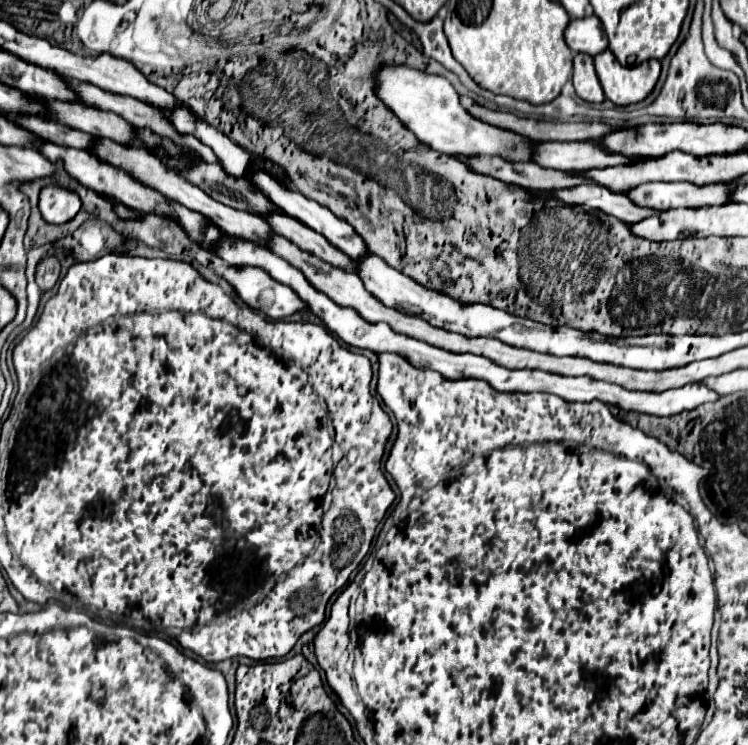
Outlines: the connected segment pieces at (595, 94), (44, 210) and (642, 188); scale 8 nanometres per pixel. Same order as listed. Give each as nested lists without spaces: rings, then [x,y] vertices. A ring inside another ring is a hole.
[[[576,54],[574,56],[574,76],[572,76],[576,94],[586,100],[586,102],[602,102],[604,92],[600,86],[600,80],[594,72],[594,62],[592,56],[588,54]]]
[[[46,186],[40,192],[40,214],[48,224],[64,224],[72,220],[80,210],[80,198],[76,192],[58,186]]]
[[[646,182],[630,188],[626,196],[642,208],[694,208],[700,204],[726,204],[726,186],[694,186],[686,182]]]

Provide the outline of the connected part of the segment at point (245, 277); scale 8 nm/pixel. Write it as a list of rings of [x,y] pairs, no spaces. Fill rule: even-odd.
[[[230,266],[224,270],[222,278],[234,288],[238,298],[254,310],[260,310],[272,320],[282,320],[302,308],[302,300],[294,296],[292,288],[270,280],[266,272],[252,266]]]

